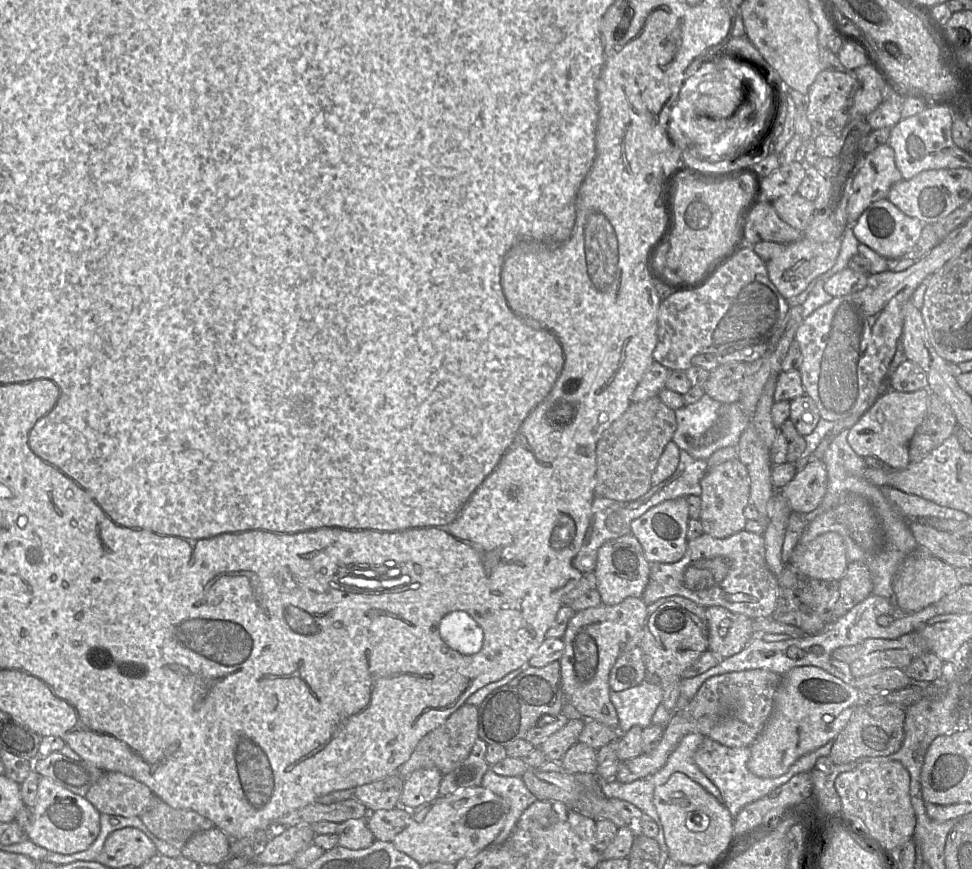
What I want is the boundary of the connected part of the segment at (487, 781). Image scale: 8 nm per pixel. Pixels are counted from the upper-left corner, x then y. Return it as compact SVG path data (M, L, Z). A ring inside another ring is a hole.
M490 768L483 776L481 787L501 796L509 806L505 825L493 842L494 845L499 846L507 841L522 813L537 798L529 791L521 777L500 776Z

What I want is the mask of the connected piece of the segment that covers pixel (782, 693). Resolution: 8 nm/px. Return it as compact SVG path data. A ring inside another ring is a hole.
M815 666L795 667L781 676L772 713L750 746L747 767L761 778L775 778L785 774L800 757L834 740L849 722L863 697L855 686Z

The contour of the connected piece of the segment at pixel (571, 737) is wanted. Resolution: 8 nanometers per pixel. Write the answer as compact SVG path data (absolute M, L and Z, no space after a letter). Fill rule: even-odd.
M570 719L560 730L546 738L539 746L547 761L561 761L568 749L579 742L585 719Z

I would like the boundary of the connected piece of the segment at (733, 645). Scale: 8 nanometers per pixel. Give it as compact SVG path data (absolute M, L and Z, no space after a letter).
M719 606L706 608L709 628L708 649L721 660L741 652L753 639L754 619L734 614Z

